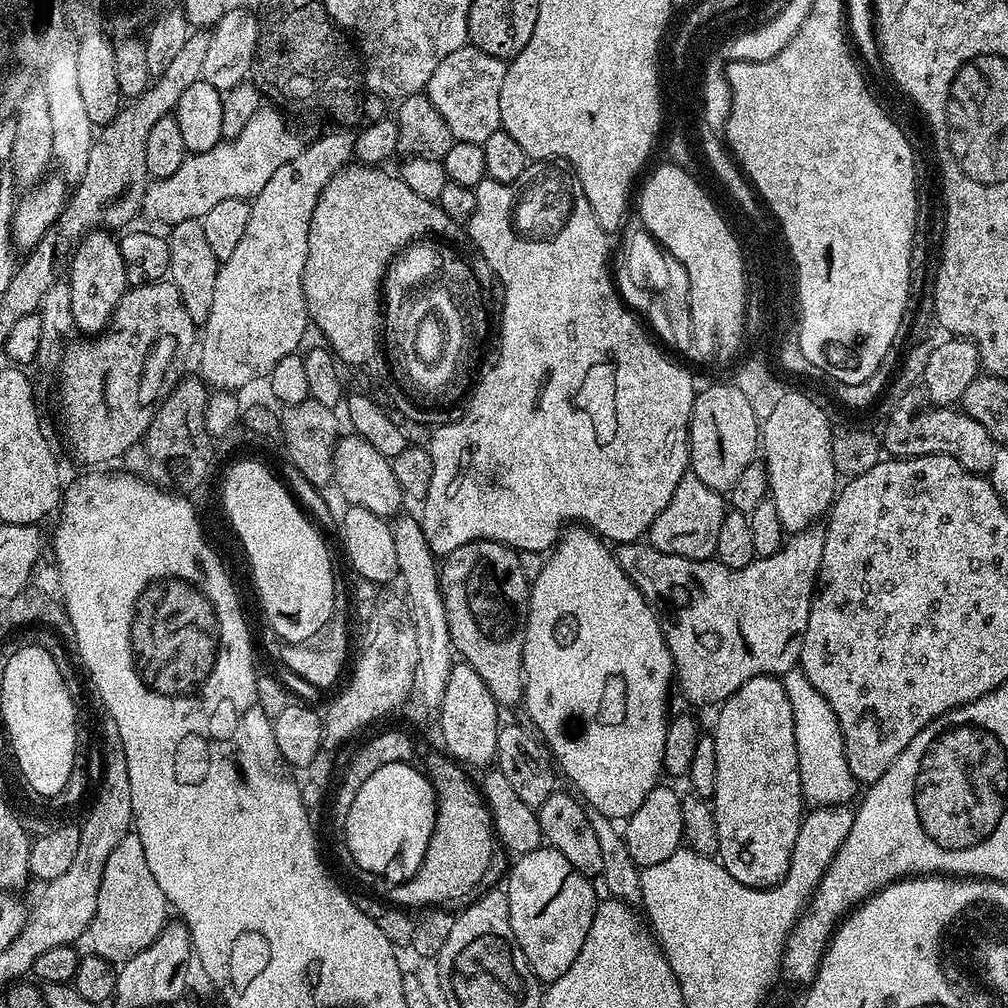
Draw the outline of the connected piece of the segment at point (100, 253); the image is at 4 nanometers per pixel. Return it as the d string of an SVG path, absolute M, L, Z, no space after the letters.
M89 230L75 245L72 254L72 265L68 268L66 279L70 286L70 310L74 310L75 331L99 334L111 324L118 302L130 287L126 278L126 262L122 262L120 241L111 231Z

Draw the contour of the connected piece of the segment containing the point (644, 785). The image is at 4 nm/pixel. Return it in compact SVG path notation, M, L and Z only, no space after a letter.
M572 526L561 535L545 559L538 578L531 581L528 590L528 615L524 617L524 649L522 650L522 666L524 667L524 699L522 708L528 711L532 719L531 727L538 733L539 739L546 745L559 771L573 784L571 787L578 793L579 799L589 809L600 811L613 822L627 821L629 816L646 802L646 794L654 790L662 780L662 750L666 746L666 730L670 719L668 712L668 683L674 680L672 655L664 641L664 631L656 617L656 611L642 598L642 594L634 586L634 582L618 566L613 549L590 528Z

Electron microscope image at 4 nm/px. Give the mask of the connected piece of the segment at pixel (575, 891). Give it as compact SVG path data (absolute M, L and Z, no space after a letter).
M538 847L515 863L506 885L510 926L537 980L551 982L566 974L578 950L582 950L590 922L594 922L598 895L592 889L593 881L574 870L553 848Z

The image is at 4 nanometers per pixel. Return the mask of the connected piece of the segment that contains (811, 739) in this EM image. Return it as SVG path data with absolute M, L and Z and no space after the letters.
M799 670L785 672L782 679L786 698L794 714L794 742L798 746L798 774L805 805L812 808L851 805L858 796L858 782L854 774L850 774L842 730L834 710L830 710L830 702L826 702L826 698L814 690L810 678L806 678Z

